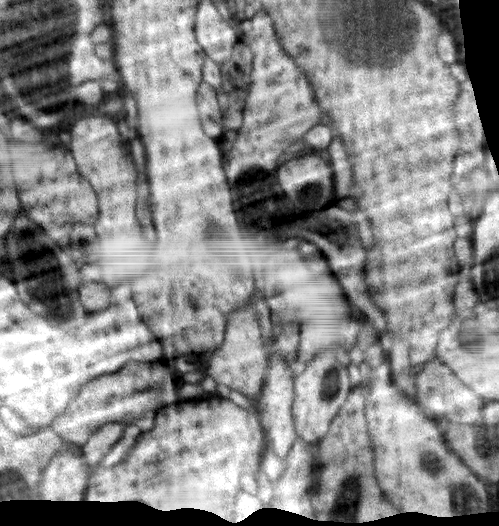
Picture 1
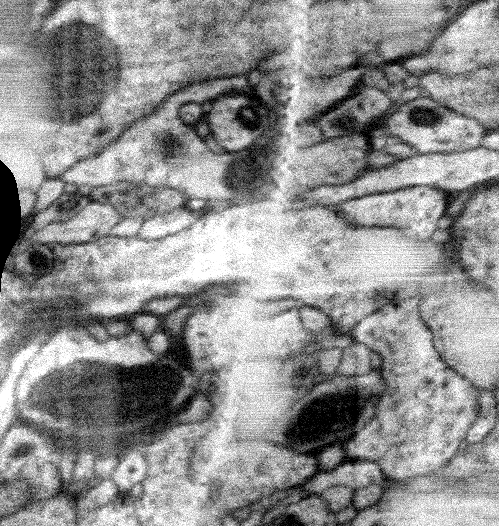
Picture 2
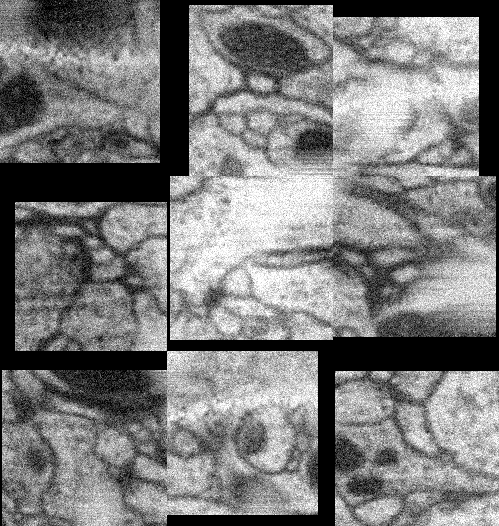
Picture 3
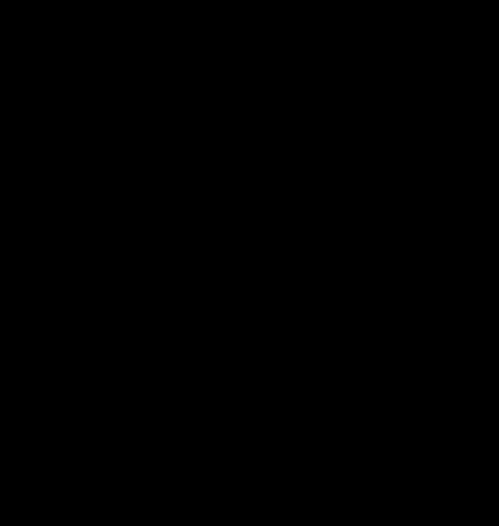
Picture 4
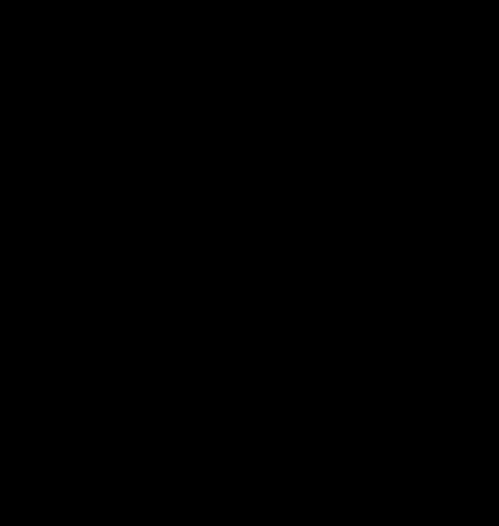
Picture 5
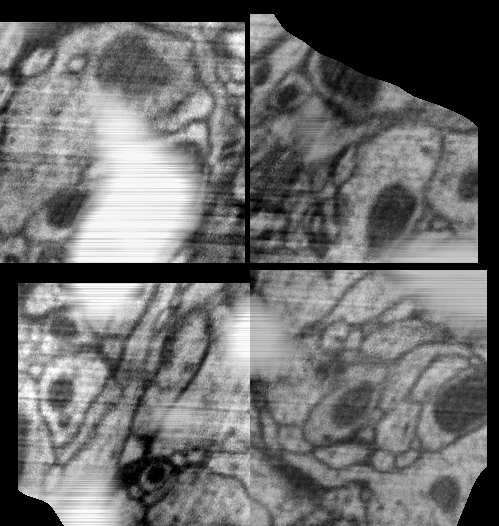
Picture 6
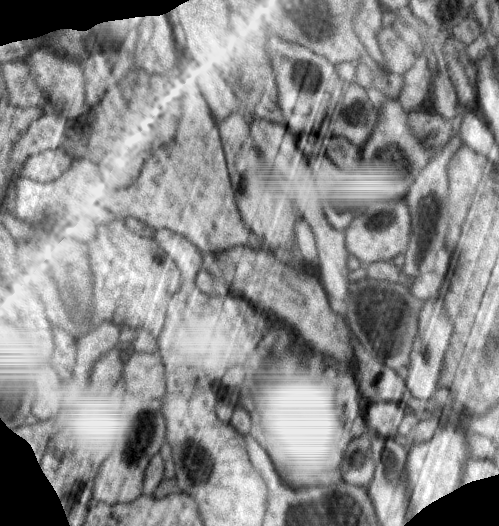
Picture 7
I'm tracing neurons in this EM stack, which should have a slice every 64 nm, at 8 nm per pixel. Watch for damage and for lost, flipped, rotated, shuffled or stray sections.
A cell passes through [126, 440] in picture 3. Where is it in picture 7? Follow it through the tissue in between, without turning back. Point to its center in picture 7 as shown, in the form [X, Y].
[140, 434]

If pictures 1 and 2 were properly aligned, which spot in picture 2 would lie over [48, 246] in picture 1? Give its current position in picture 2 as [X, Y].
[307, 405]

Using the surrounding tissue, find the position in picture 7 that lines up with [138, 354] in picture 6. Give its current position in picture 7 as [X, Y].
[283, 155]

